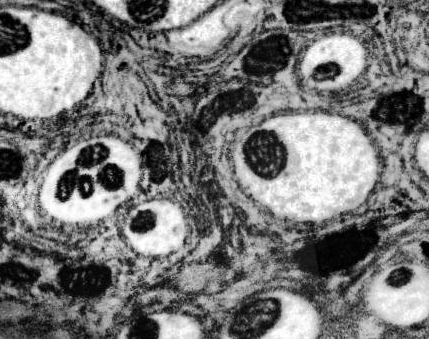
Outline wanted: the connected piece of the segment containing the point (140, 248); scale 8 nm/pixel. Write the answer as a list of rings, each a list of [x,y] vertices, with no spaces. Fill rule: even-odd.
[[[151,199],[129,209],[121,225],[121,235],[137,255],[167,257],[185,245],[185,239],[189,235],[189,225],[183,207],[175,199]]]

